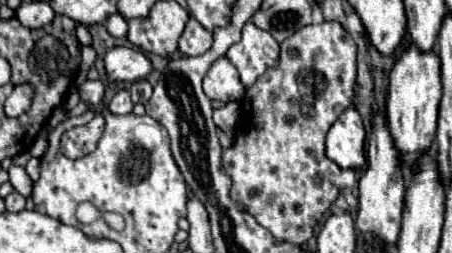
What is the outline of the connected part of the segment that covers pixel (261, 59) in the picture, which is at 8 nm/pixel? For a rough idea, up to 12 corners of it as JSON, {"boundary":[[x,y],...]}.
{"boundary":[[250,20],[226,58],[244,88],[278,64],[280,44]]}

